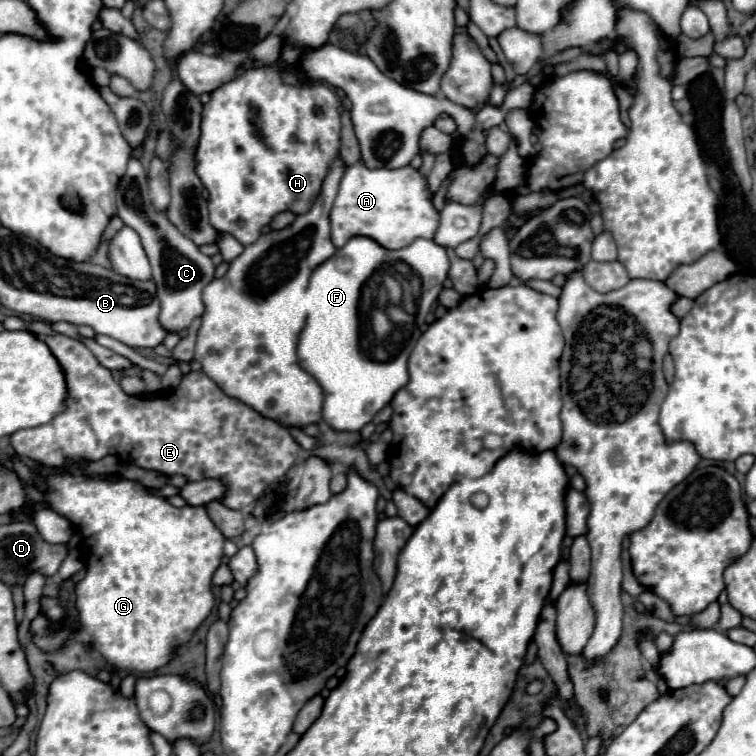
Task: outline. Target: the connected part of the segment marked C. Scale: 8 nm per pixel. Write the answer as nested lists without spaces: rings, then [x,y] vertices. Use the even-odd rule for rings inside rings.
[[[138,159],[128,161],[126,175],[118,187],[118,215],[122,221],[132,227],[142,241],[142,247],[152,265],[156,295],[160,301],[160,325],[164,331],[184,331],[190,327],[194,317],[204,313],[202,289],[214,279],[214,263],[208,255],[200,253],[200,249],[184,237],[166,217],[166,213],[158,211],[150,199],[146,185],[146,171]]]

